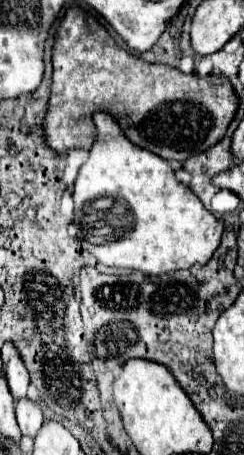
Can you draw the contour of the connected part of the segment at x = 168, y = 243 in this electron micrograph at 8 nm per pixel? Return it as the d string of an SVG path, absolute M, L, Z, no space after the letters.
M95 112L93 122L97 126L97 138L89 152L89 160L79 170L73 192L75 224L85 230L77 232L81 246L105 266L141 270L149 276L191 268L193 264L207 264L221 242L223 220L217 220L191 192L191 188L175 178L175 172L167 160L161 160L149 150L133 146L111 114Z

